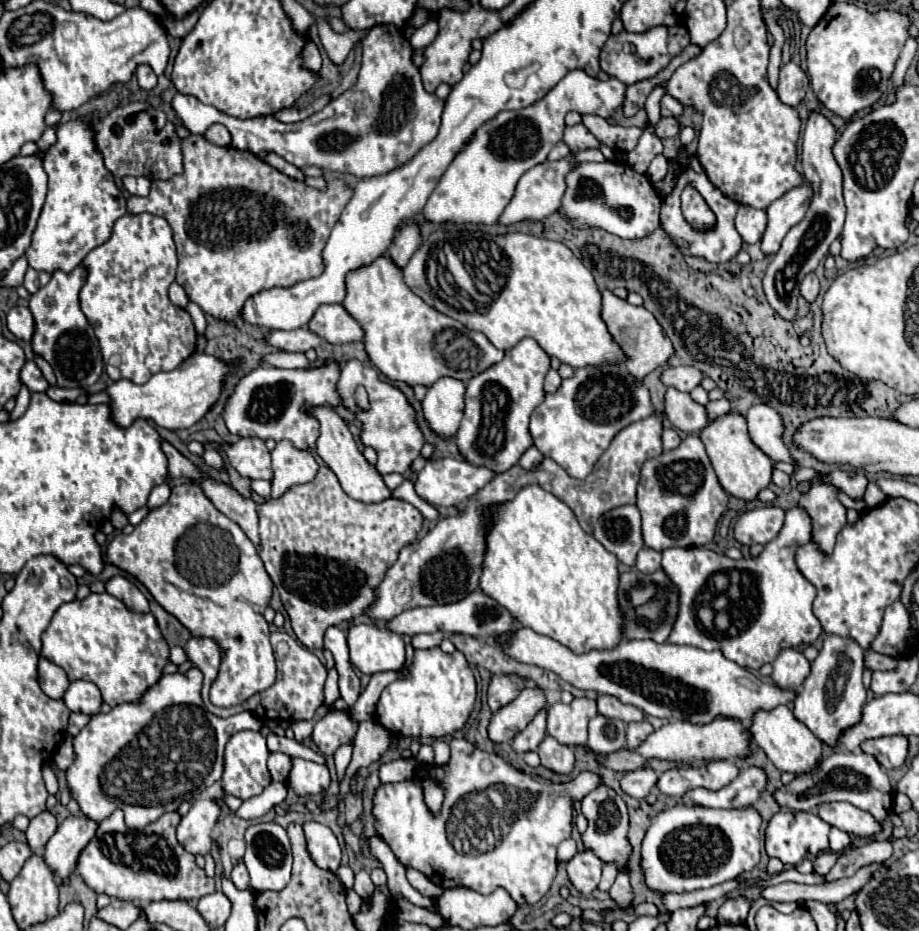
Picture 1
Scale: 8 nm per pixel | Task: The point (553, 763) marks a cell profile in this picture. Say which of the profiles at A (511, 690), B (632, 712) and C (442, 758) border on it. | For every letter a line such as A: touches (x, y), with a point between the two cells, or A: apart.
A: apart
B: apart
C: apart

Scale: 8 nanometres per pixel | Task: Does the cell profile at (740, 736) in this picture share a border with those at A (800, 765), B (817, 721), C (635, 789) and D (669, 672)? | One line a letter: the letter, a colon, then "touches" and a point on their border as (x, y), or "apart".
A: touches (749, 733)
B: apart
C: touches (634, 769)
D: touches (705, 724)

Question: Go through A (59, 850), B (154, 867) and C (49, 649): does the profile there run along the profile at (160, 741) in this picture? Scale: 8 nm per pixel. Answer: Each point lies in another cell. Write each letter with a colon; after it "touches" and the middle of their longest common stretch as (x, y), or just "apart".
A: touches (89, 817)
B: touches (127, 824)
C: touches (141, 698)

